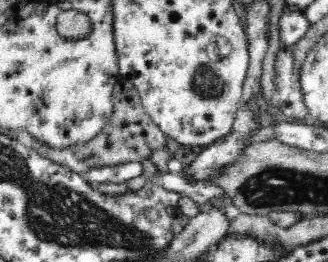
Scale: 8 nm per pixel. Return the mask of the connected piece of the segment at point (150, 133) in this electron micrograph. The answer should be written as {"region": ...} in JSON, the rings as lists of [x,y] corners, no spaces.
{"region":[[[131,82],[129,84],[120,83],[116,87],[114,102],[116,113],[112,118],[110,127],[104,129],[104,133],[100,133],[100,137],[96,137],[86,148],[64,149],[63,152],[52,152],[47,150],[44,145],[36,142],[34,142],[32,148],[44,153],[44,155],[48,155],[48,158],[52,159],[56,164],[68,167],[74,173],[79,174],[88,173],[91,169],[118,167],[118,165],[126,165],[126,163],[150,160],[154,151],[166,149],[167,142],[164,133],[161,133],[161,130],[146,114],[140,94]]]}

